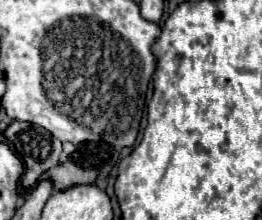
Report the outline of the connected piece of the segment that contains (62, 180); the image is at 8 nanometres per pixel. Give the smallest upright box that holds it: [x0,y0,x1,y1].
[49,160,97,190]

